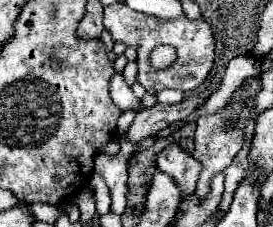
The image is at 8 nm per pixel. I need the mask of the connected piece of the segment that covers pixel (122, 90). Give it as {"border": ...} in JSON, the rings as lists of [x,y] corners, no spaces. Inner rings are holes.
{"border":[[[115,73],[115,77],[111,79],[111,99],[123,111],[139,107],[139,99],[133,95],[131,87],[125,83],[123,75],[119,75],[119,73]]]}

